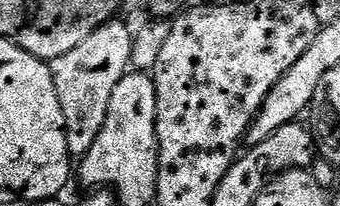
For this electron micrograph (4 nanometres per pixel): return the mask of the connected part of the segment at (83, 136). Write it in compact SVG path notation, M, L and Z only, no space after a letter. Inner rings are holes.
M112 19L93 31L85 43L80 43L78 47L73 47L73 51L50 62L53 83L65 115L67 142L72 158L82 159L89 147L93 147L97 135L101 135L101 127L105 127L105 119L109 115L109 99L113 99L117 83L121 83L121 79L129 72L132 38L132 33L122 20Z

